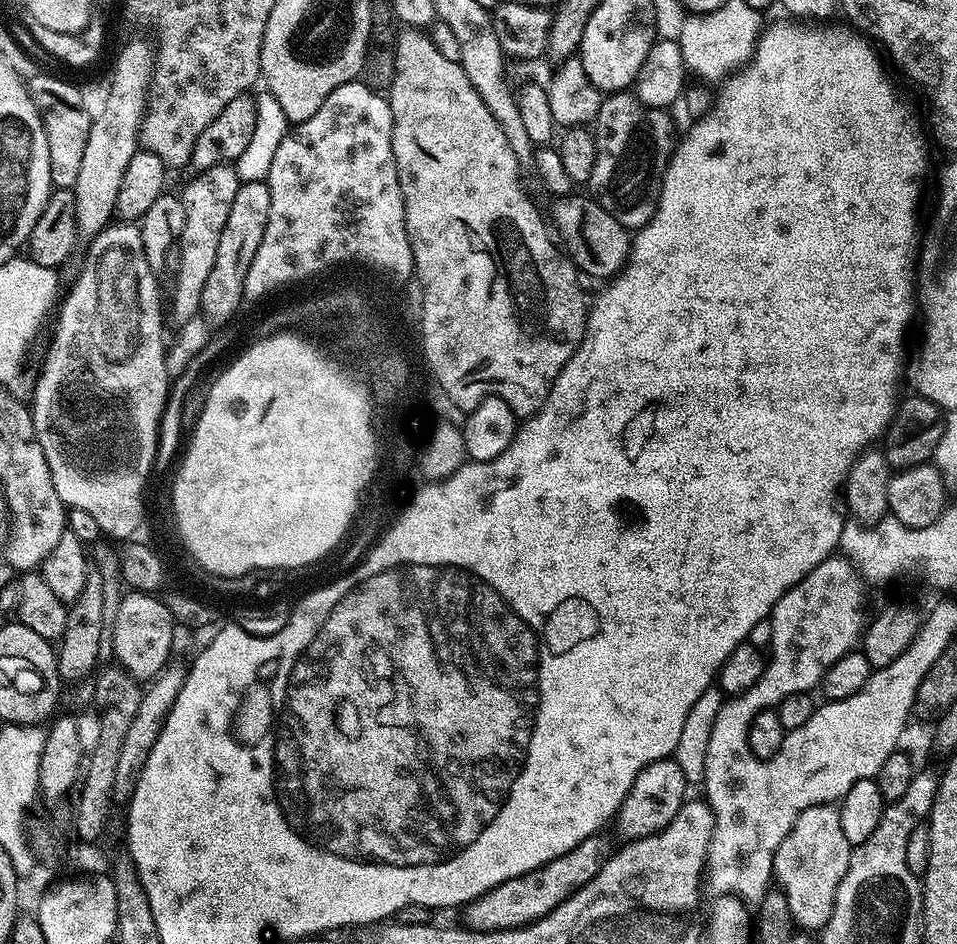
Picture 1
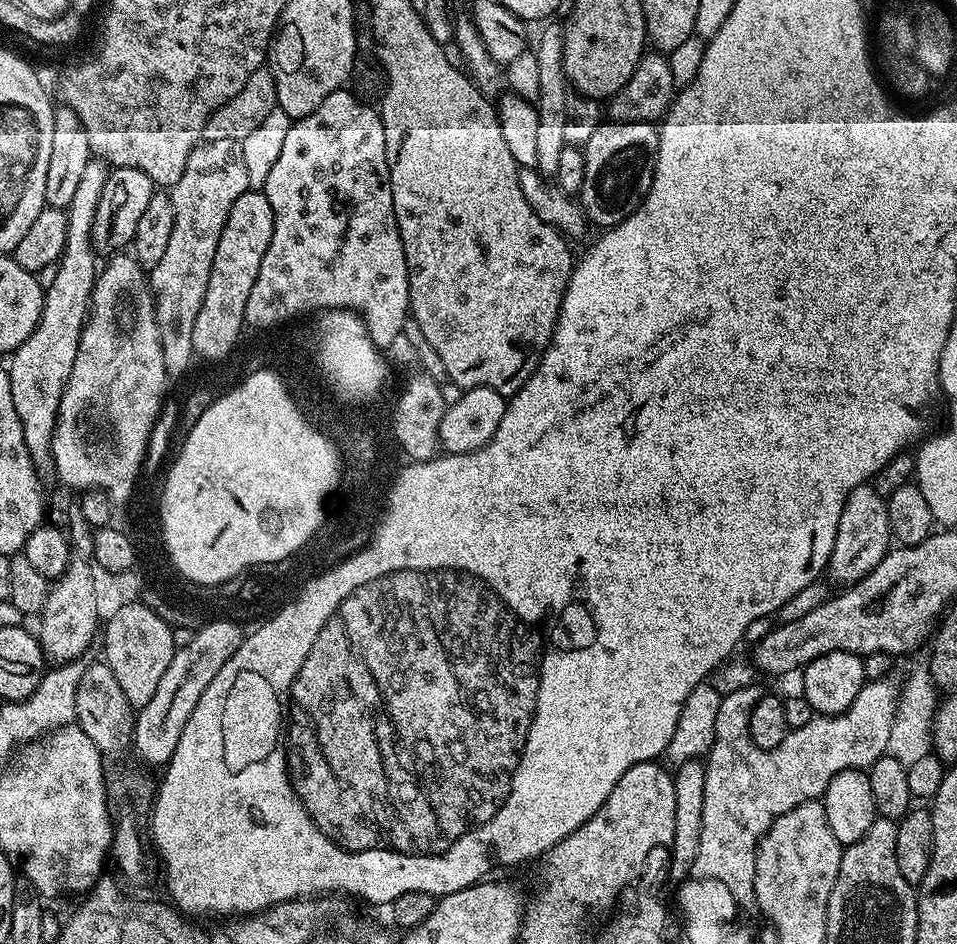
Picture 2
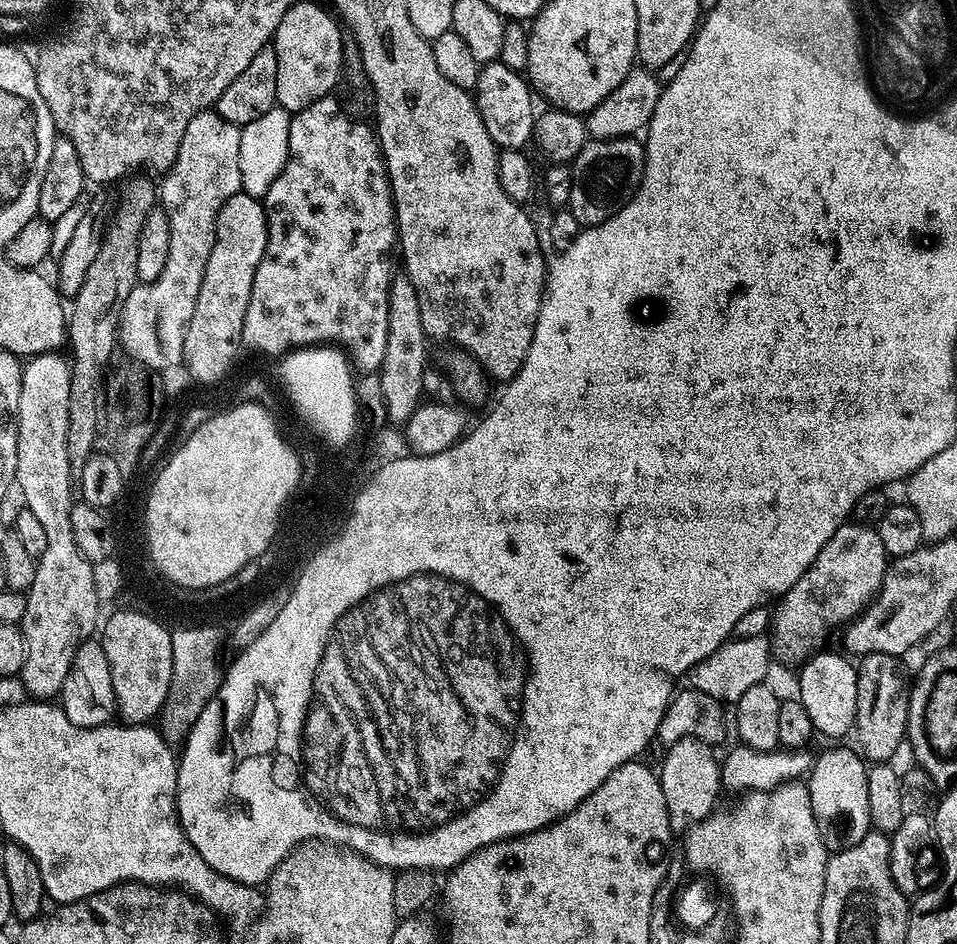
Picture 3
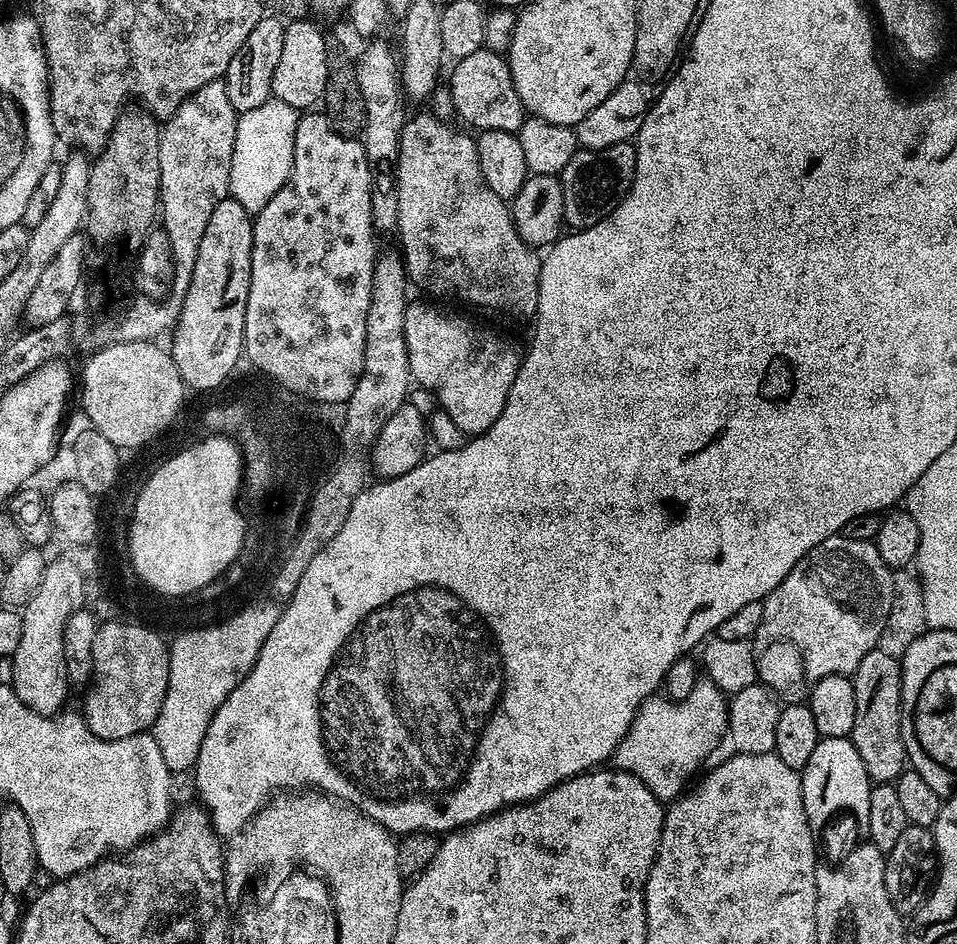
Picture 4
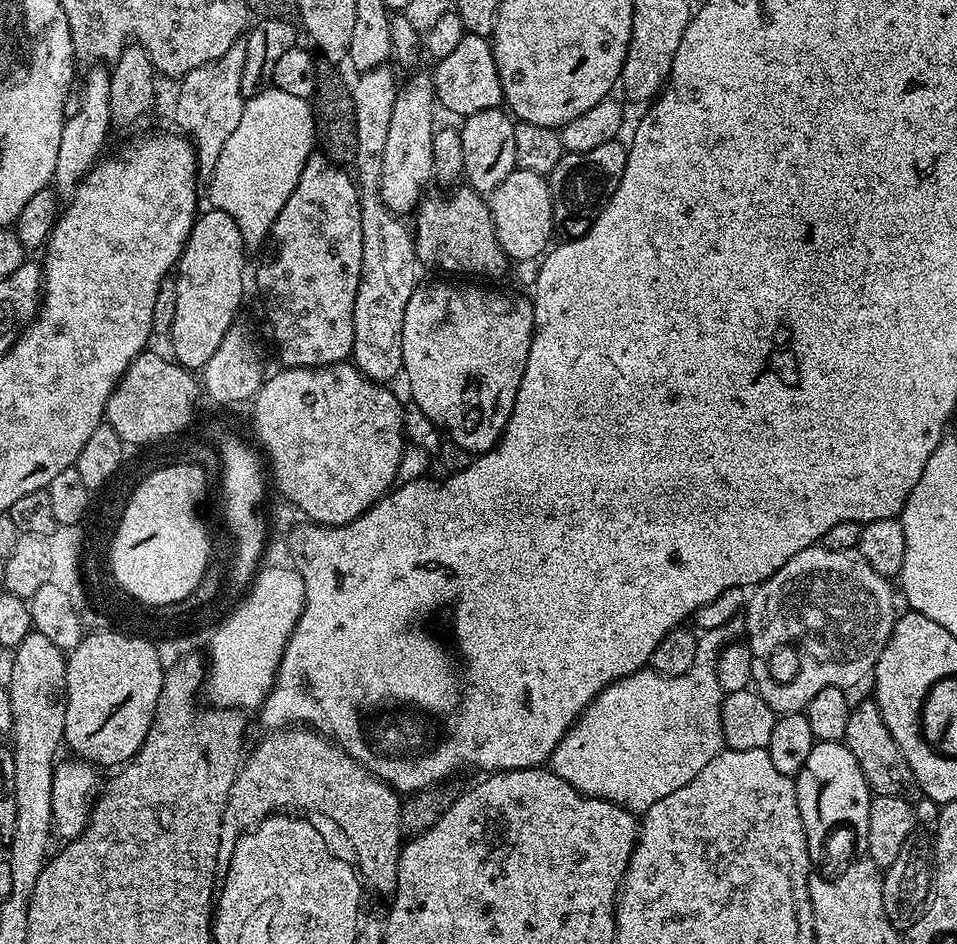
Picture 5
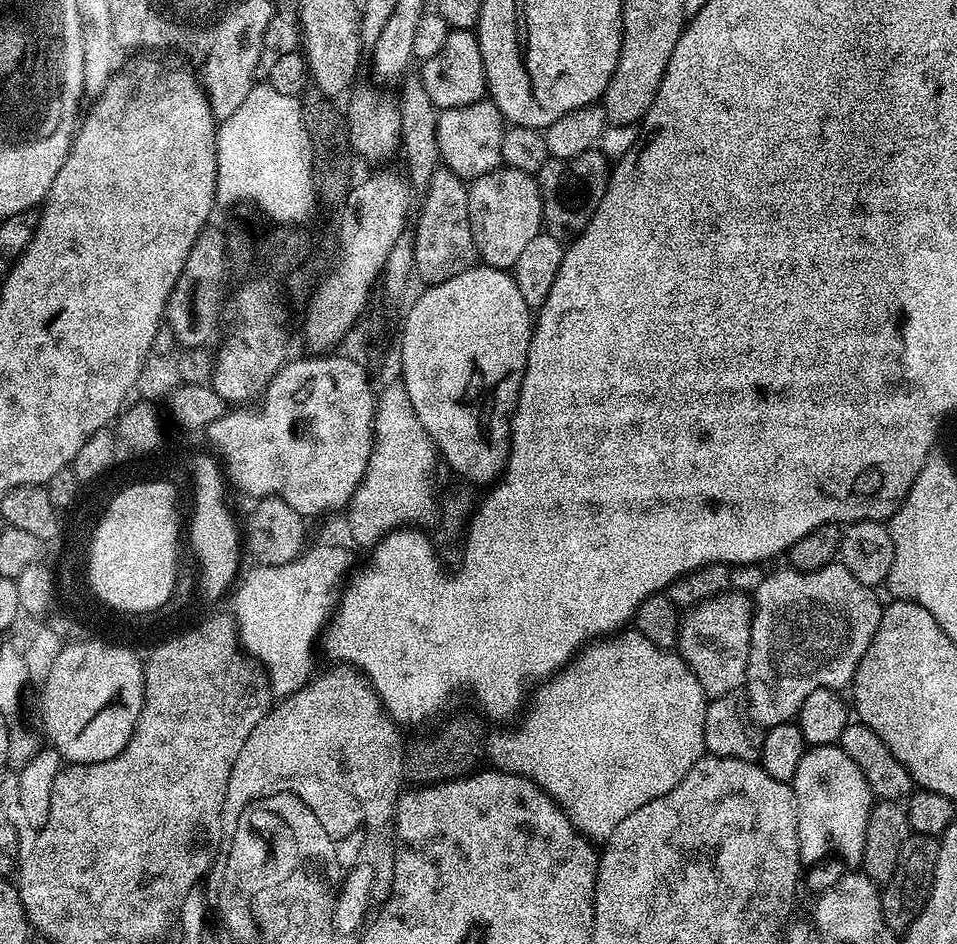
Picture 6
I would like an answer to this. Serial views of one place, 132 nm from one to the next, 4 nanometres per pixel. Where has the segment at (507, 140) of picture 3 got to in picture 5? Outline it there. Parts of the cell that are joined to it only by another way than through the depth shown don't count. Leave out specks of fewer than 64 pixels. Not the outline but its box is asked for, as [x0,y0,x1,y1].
[430,34,504,118]

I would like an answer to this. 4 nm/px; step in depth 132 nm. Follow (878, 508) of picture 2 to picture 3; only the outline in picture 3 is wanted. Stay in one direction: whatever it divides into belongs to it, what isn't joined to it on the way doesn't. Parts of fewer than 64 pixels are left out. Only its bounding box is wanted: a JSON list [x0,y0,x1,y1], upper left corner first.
[770,522,890,666]

